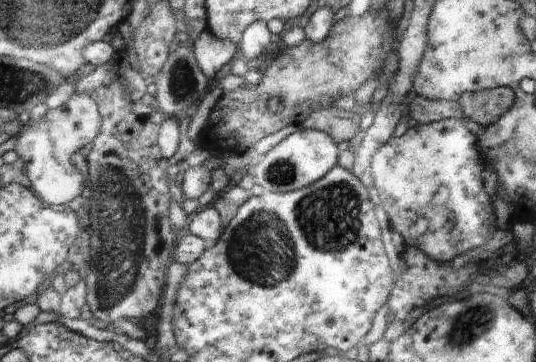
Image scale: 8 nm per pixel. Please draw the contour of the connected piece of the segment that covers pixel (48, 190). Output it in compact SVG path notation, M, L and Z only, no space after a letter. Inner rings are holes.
M75 93L73 97L64 100L64 102L67 105L63 108L50 109L42 121L32 121L29 129L24 131L16 142L16 152L27 163L27 172L33 181L32 188L50 205L68 205L70 201L74 201L76 197L82 195L84 177L74 167L72 157L74 157L74 153L80 147L88 146L88 143L92 143L95 140L94 137L97 137L101 131L101 112L94 99L86 94Z

